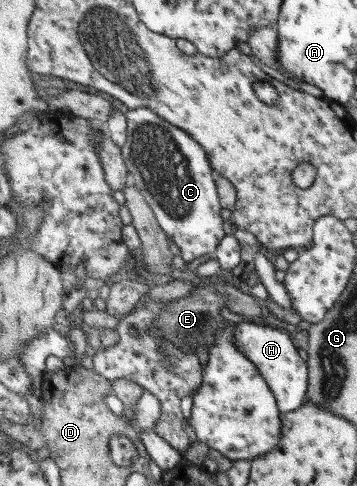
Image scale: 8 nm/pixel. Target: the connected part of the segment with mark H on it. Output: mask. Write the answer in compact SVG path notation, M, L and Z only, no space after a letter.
M257 320L237 324L235 336L235 347L259 368L259 372L273 390L281 412L290 413L300 409L305 404L310 372L307 370L307 362L299 356L298 346L289 338L289 333Z

